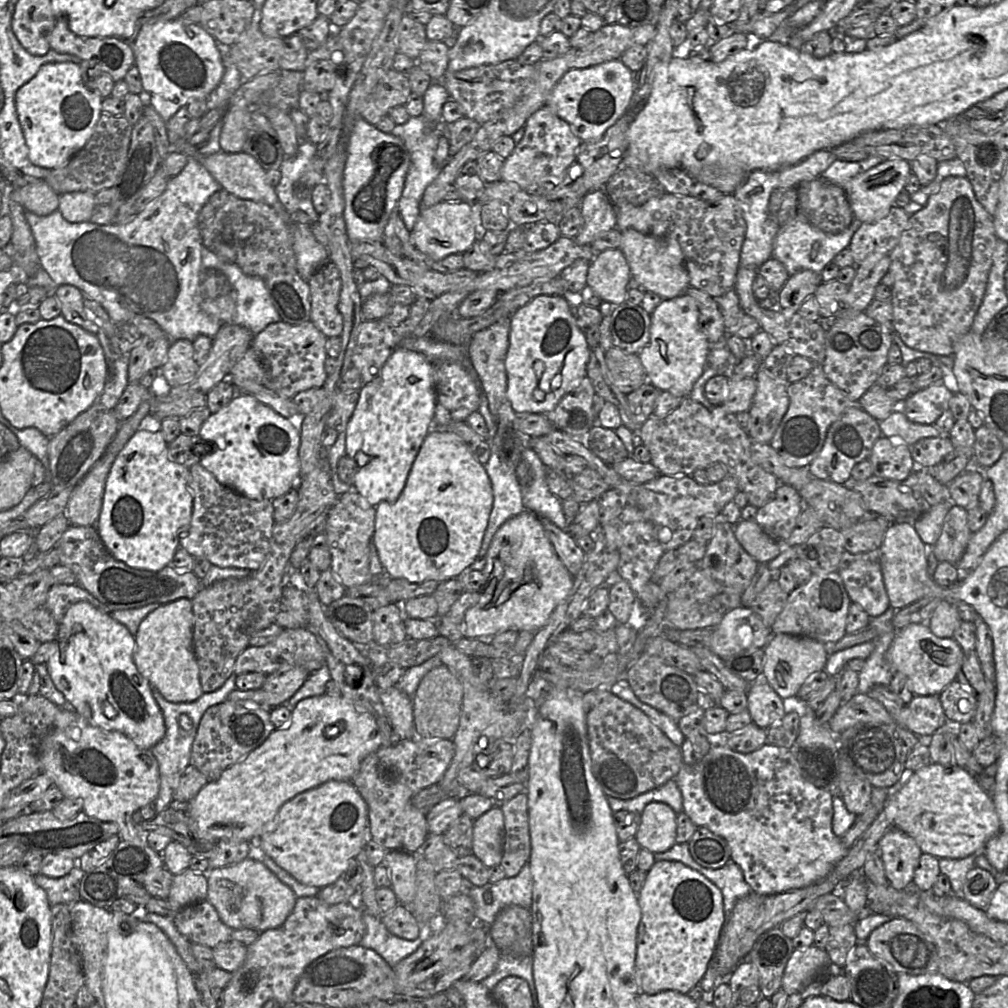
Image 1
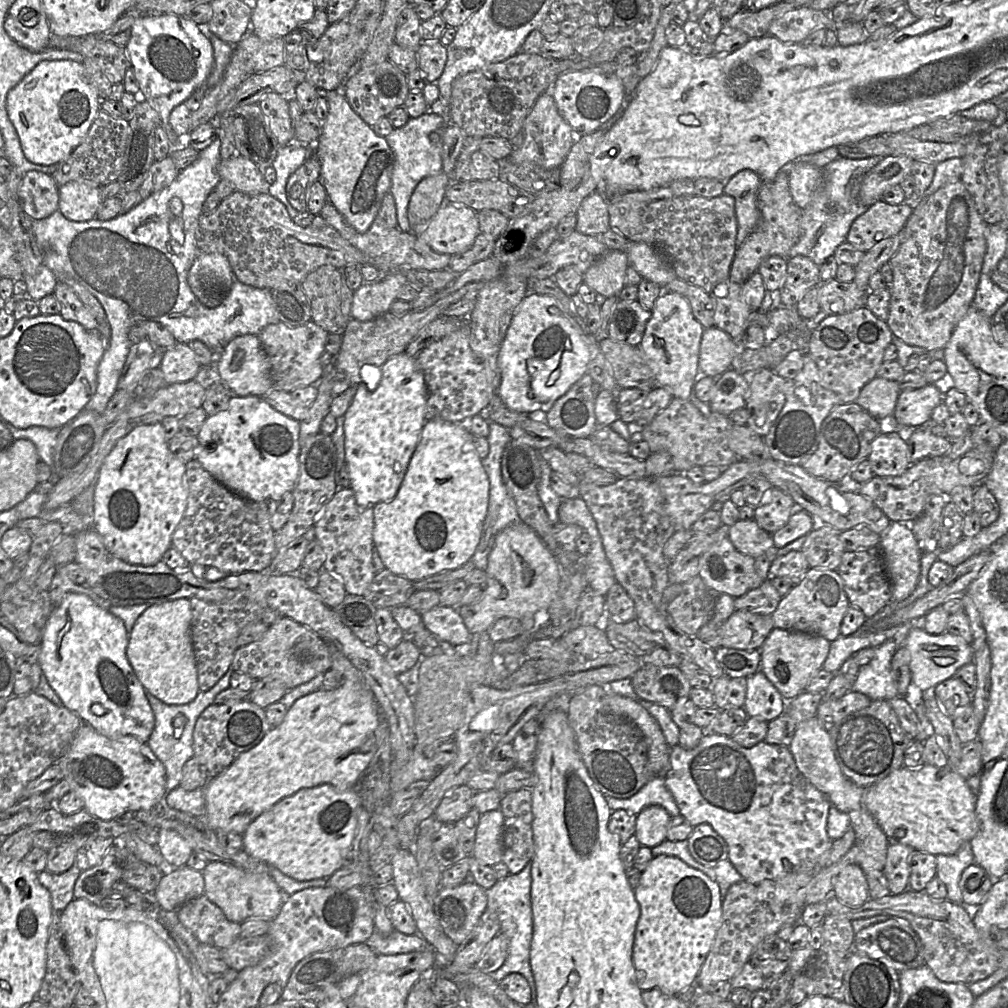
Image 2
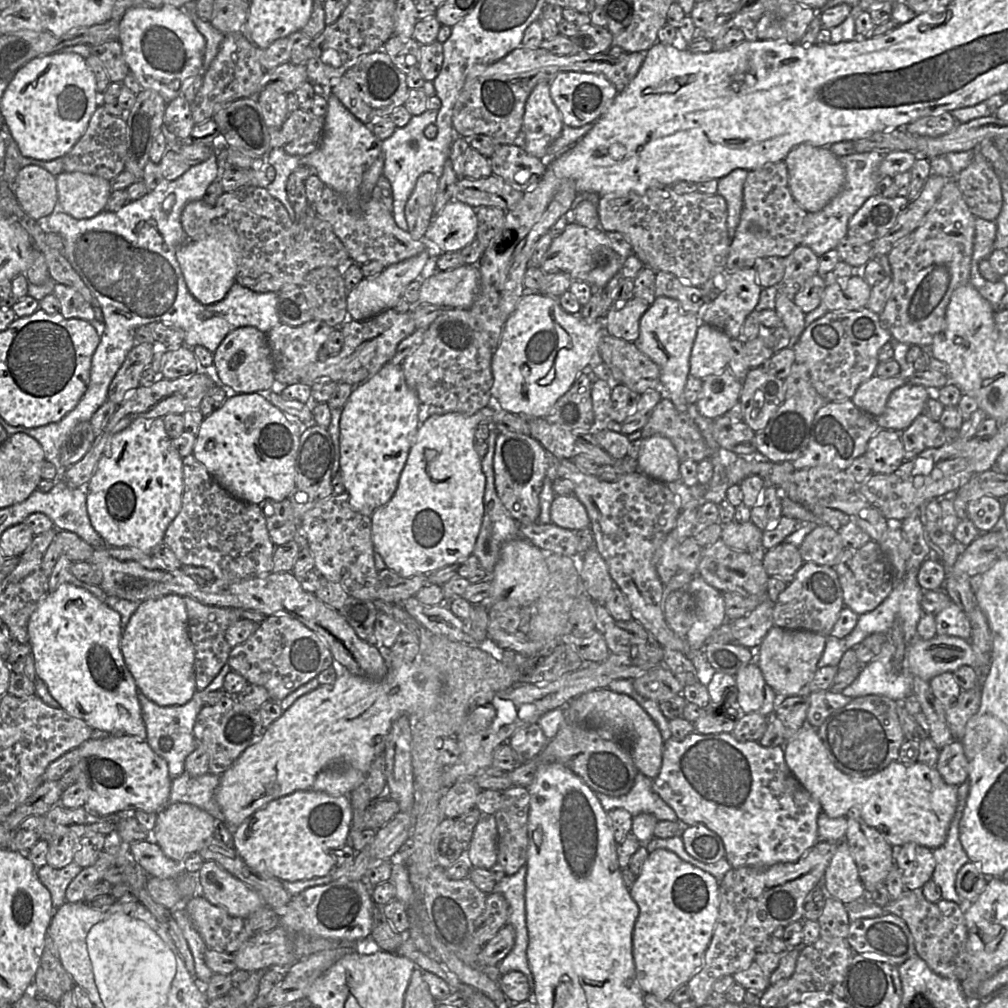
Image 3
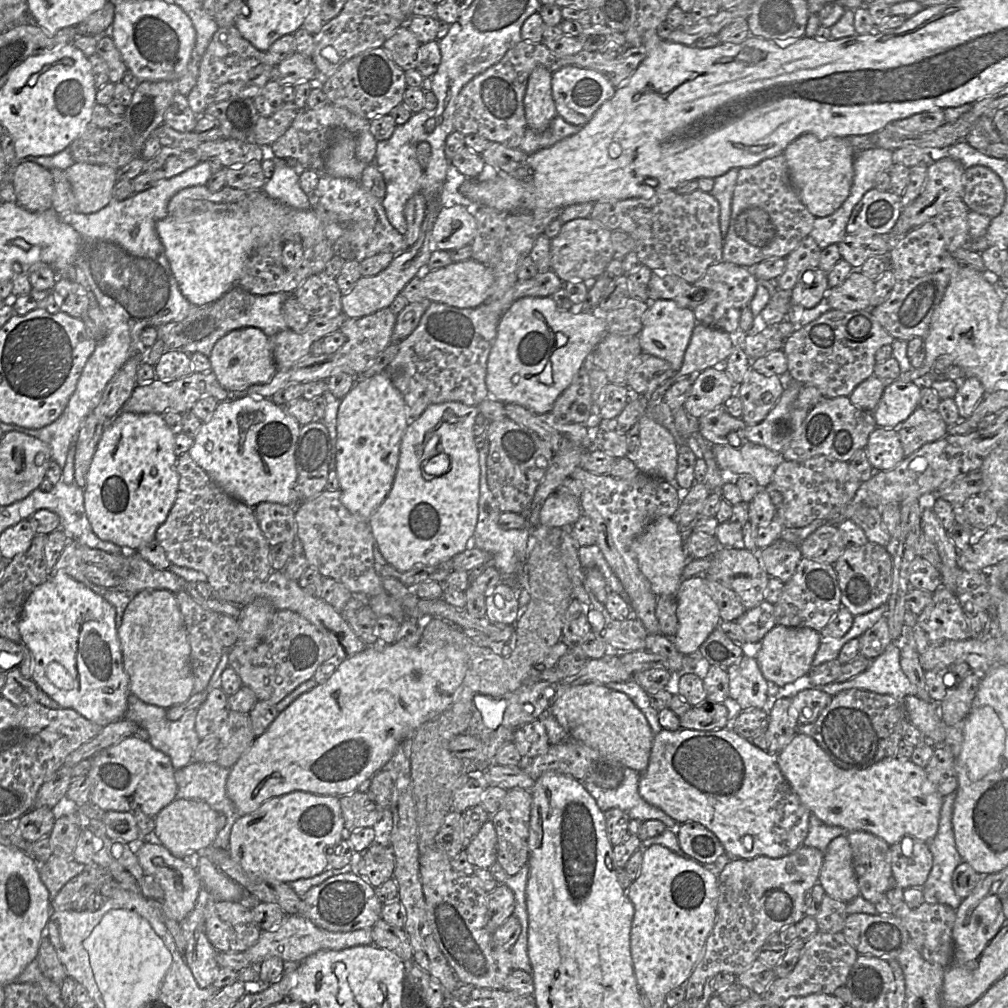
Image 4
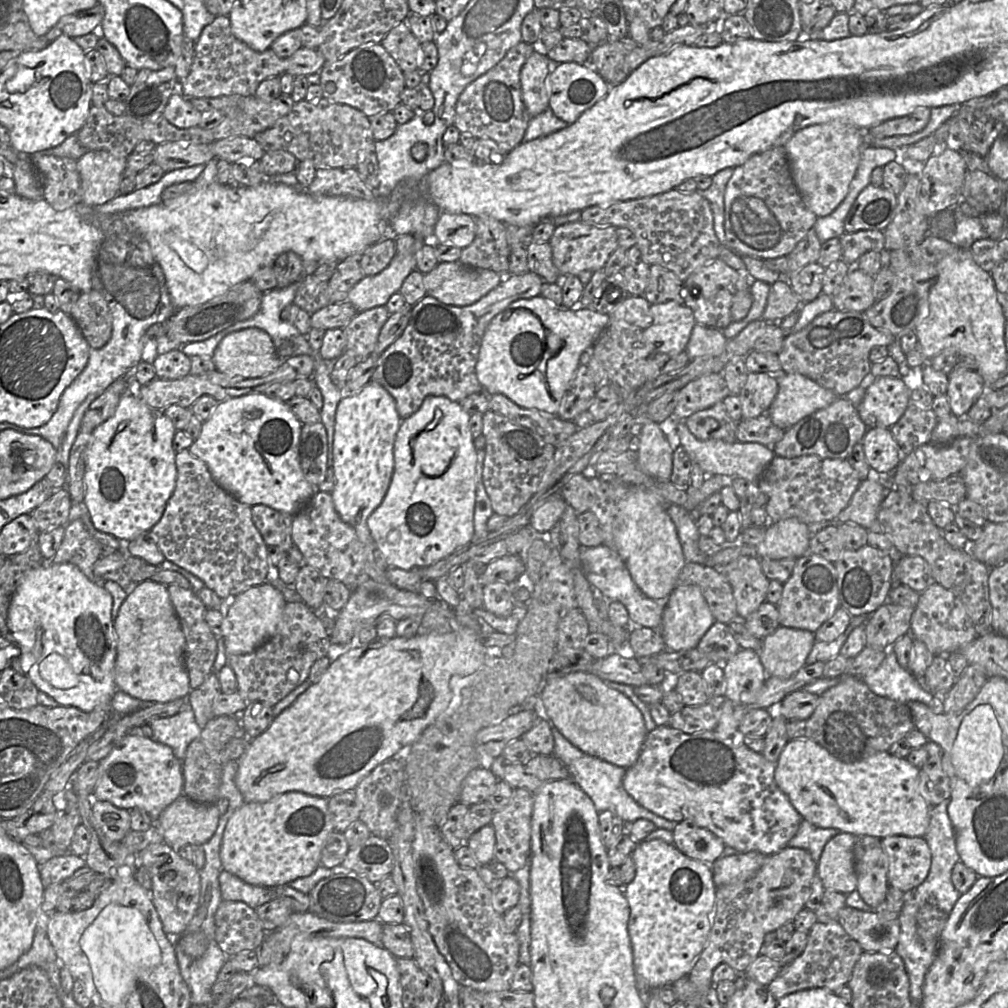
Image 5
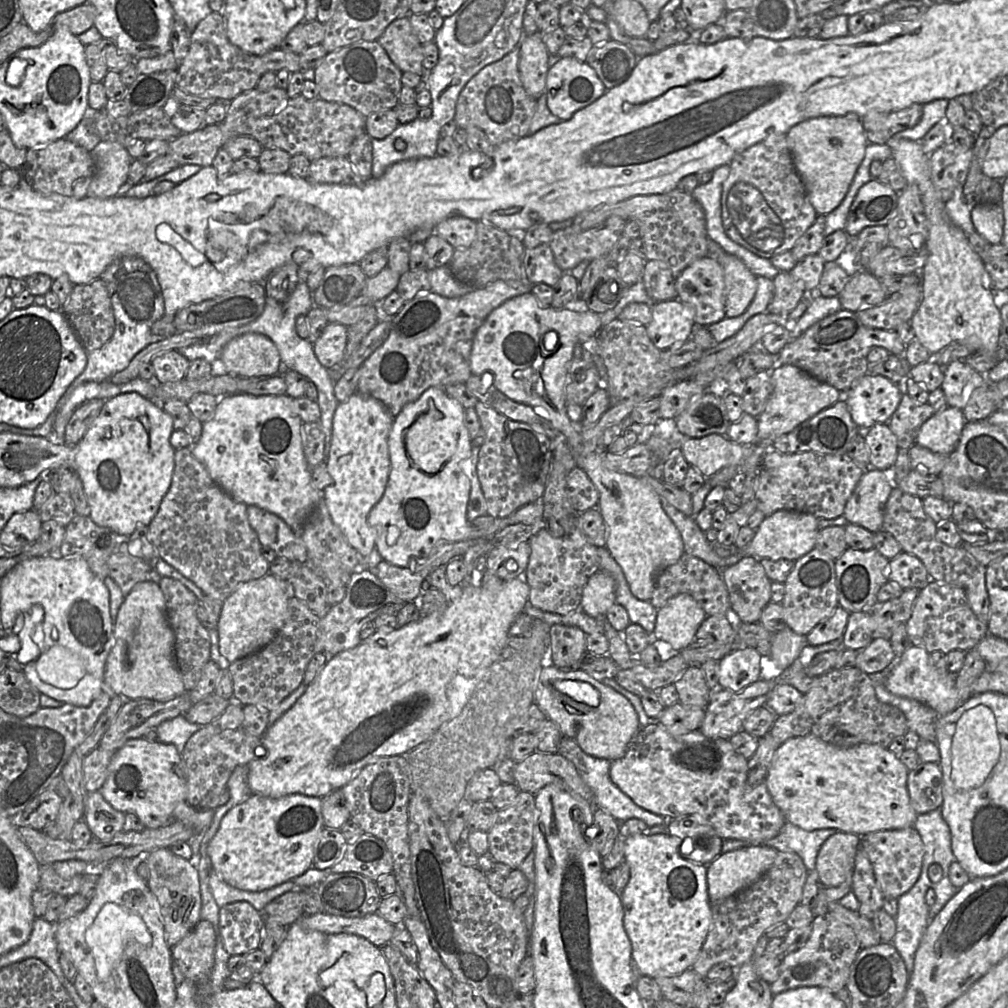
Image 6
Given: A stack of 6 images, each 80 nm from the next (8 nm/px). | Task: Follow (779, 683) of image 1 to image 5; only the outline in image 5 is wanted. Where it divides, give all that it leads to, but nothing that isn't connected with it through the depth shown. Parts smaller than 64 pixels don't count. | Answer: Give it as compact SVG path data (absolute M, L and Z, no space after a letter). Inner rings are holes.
M779 626L762 640L758 651L767 676L788 678L806 665L815 643L813 632Z

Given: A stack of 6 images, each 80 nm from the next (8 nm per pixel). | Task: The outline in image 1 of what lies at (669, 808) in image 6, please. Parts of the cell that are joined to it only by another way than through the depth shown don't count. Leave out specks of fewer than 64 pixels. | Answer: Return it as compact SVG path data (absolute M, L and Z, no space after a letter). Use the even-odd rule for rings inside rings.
M716 741L699 762L693 765L684 763L674 780L682 794L683 812L697 827L705 826L727 841L731 851L731 860L742 869L744 878L753 891L761 895L773 895L806 887L828 875L835 865L848 854L849 848L842 843L841 838L835 835L832 830L833 794L829 790L817 786L806 775L803 769L803 754L798 753L795 749L766 743L759 749L745 754L733 751L721 741Z

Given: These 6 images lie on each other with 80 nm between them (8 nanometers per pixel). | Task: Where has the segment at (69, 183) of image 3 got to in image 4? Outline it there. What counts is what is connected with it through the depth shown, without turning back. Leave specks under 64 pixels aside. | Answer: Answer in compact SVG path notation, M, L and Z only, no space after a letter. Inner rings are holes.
M75 162L65 171L76 199L76 211L98 212L113 200L117 170L104 165Z

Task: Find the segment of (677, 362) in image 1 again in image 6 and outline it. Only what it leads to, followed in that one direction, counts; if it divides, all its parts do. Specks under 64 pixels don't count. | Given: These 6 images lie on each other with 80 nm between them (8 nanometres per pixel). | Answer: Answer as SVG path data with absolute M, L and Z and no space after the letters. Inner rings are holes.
M666 300L655 302L651 312L651 321L645 327L656 348L676 349L690 338L695 323L692 306L680 300Z

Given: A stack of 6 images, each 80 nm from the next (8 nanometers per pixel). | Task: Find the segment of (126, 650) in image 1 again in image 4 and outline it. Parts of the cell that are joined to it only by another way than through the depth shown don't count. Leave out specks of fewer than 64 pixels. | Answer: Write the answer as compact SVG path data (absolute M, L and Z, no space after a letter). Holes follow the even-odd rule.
M57 573L38 586L26 600L19 631L25 648L27 645L33 654L32 680L61 708L74 709L103 727L125 718L129 678L123 664L116 610L104 597L68 574Z

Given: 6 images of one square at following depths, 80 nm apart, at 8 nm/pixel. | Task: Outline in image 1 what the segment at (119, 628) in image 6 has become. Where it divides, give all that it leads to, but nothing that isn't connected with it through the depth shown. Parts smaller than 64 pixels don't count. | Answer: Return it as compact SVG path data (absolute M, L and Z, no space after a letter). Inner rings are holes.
M180 598L150 612L141 622L135 636L133 660L138 671L172 703L191 703L204 693L194 653L193 631L192 600Z

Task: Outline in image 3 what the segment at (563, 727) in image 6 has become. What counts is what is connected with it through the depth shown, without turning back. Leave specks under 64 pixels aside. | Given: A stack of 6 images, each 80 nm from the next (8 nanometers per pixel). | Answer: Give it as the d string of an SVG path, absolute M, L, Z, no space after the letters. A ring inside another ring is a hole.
M600 688L572 699L561 708L565 710L568 721L595 728L607 740L627 742L631 745L631 756L638 772L651 779L657 777L662 766L664 740L650 715L629 695L616 693L608 688Z

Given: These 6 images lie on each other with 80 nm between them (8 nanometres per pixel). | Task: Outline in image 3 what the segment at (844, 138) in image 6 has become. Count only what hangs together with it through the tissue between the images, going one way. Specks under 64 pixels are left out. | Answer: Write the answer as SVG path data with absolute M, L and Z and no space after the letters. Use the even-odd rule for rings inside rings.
M809 143L799 144L787 154L785 163L791 194L808 213L822 210L845 184L845 170L841 159L834 155L829 147L816 147Z

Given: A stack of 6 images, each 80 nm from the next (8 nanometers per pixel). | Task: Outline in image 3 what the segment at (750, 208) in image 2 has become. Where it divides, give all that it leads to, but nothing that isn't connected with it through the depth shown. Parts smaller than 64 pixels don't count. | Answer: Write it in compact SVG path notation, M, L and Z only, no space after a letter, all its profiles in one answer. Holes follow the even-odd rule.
M738 168L718 180L717 194L722 196L727 203L727 229L731 238L740 221L743 187L748 172L748 170Z

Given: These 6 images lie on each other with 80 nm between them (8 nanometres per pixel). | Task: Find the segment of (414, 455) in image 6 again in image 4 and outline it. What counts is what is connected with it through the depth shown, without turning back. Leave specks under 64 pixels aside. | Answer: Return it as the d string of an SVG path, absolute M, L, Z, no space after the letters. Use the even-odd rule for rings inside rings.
M460 402L431 404L417 420L408 425L401 441L392 488L369 518L375 545L387 563L398 571L406 572L417 565L435 565L452 559L467 549L479 514L479 450L473 435L473 425L479 413L478 407Z

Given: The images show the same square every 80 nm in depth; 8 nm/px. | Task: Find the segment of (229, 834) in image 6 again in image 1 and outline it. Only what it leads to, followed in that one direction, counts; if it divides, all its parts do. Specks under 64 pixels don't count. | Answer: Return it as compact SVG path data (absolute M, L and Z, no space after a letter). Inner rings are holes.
M336 780L306 790L285 802L259 838L260 848L277 865L297 881L319 888L324 888L340 878L348 869L349 861L356 858L372 839L366 803L350 781Z

